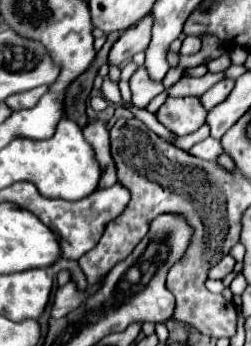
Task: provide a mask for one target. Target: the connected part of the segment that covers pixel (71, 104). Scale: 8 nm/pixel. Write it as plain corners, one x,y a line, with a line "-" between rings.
123,31
112,32
107,35
107,40
103,47
97,52
94,60
87,71
83,75
79,75
69,87
67,87
67,95
63,101
63,115
71,121
77,121
77,125
83,129
89,121
85,109
87,109
87,97
93,91
93,79
98,74
100,67
107,63
108,54
111,47
121,36

